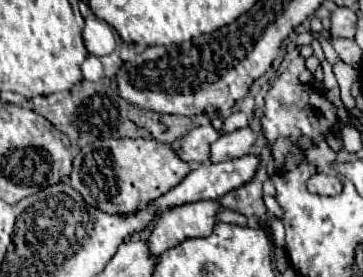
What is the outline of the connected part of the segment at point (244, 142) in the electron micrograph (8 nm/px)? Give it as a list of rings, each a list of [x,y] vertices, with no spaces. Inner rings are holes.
[[[243,127],[233,133],[221,135],[221,139],[217,139],[217,143],[213,143],[211,147],[211,161],[217,163],[217,161],[243,157],[251,153],[255,141],[257,141],[257,133],[251,127]]]

